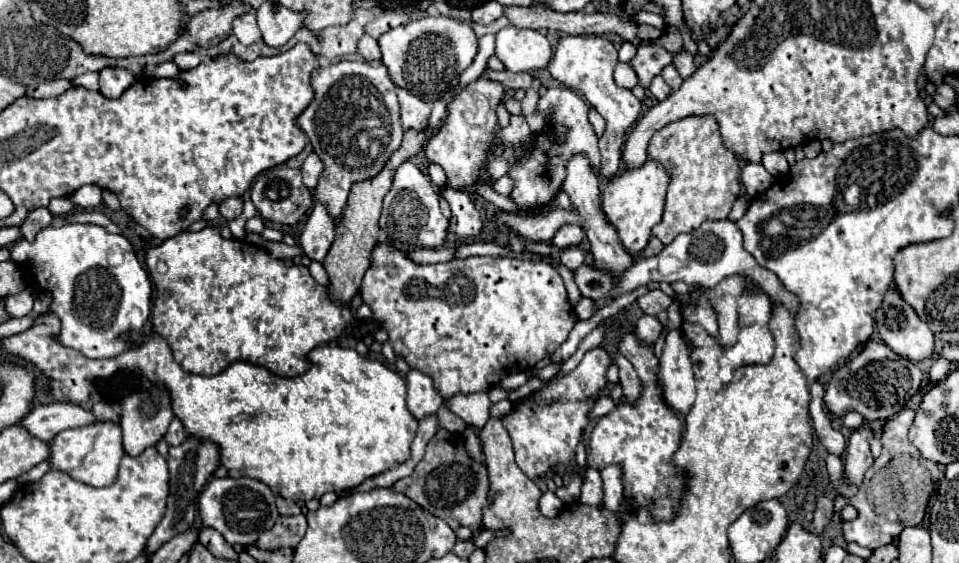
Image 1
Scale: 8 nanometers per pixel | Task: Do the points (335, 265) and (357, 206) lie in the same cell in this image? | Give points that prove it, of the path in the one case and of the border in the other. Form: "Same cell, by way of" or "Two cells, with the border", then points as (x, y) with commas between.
Same cell, by way of (348, 262), (356, 243)

